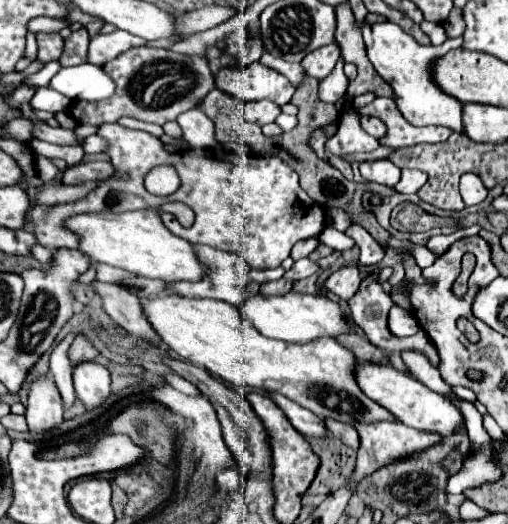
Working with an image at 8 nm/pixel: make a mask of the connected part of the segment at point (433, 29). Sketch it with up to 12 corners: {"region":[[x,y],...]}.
{"region":[[421,21],[419,27],[433,45],[443,43],[447,37],[443,27],[431,21]]}

